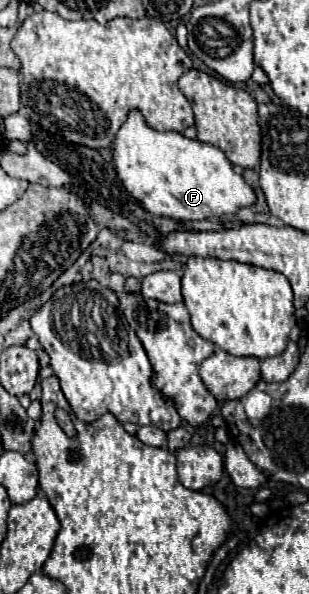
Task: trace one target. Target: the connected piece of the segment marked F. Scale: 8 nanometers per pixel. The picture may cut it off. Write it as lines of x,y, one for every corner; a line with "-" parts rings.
130,110
126,122
114,136
114,146
110,146
110,150
116,174
122,180
126,192
136,198
136,202
150,214
168,216
174,220
222,218
222,214
234,214
238,208
252,206
256,202
254,190
244,182
240,174
234,172
232,164
220,148
204,144
200,140
190,140
178,132
158,132
144,122
140,110

